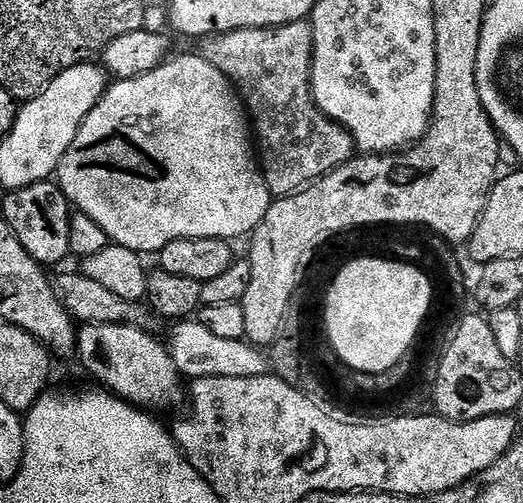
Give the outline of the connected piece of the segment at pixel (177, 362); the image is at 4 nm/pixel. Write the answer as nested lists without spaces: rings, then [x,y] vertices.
[[[196,318],[173,323],[171,328],[172,333],[169,334],[168,340],[166,339],[168,354],[181,377],[187,378],[189,381],[202,378],[254,378],[269,375],[269,357],[257,345],[249,344],[247,339],[217,338],[211,330],[206,330],[206,326],[202,326],[199,319]]]

